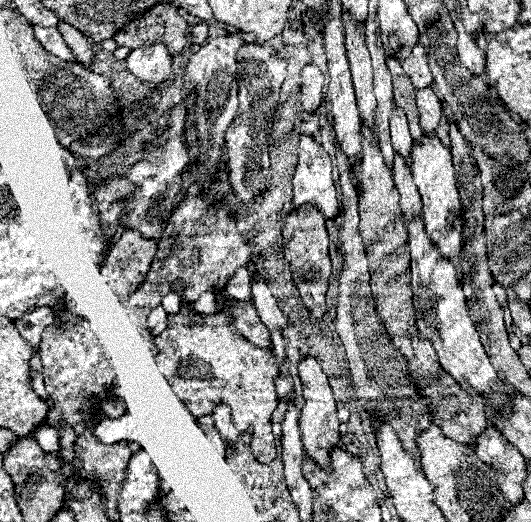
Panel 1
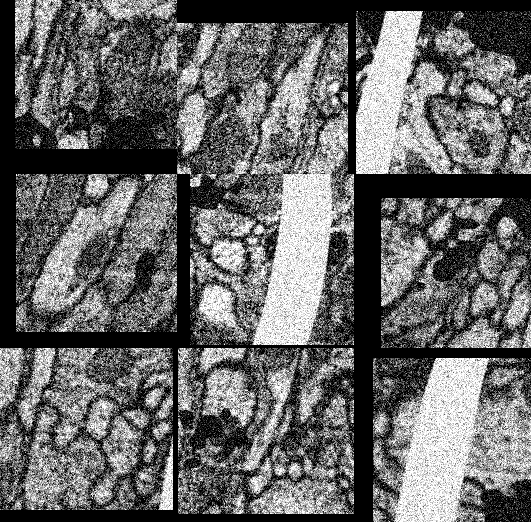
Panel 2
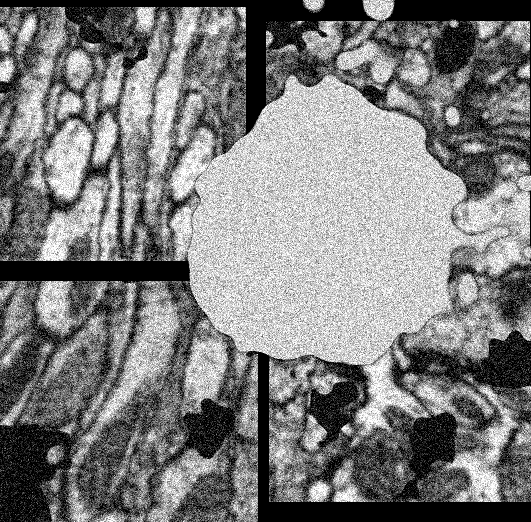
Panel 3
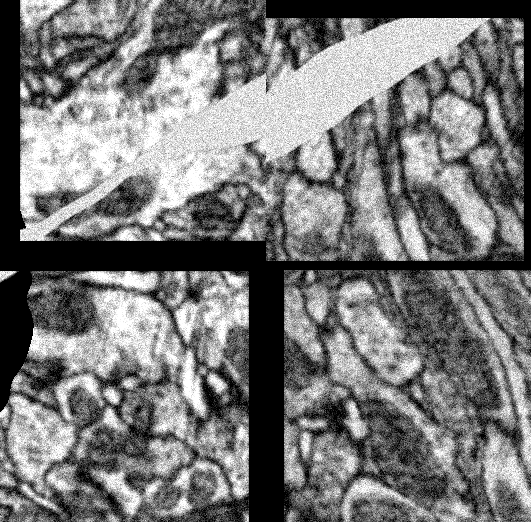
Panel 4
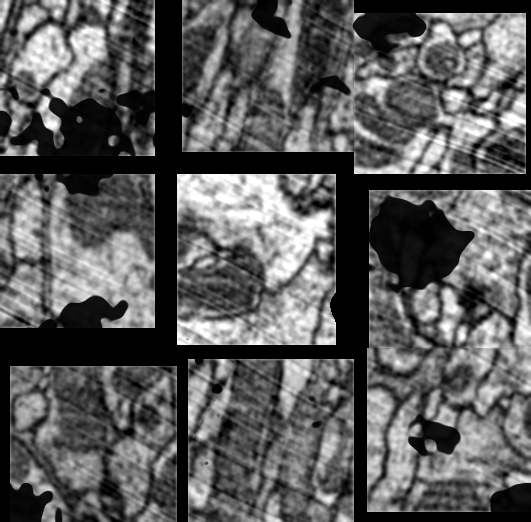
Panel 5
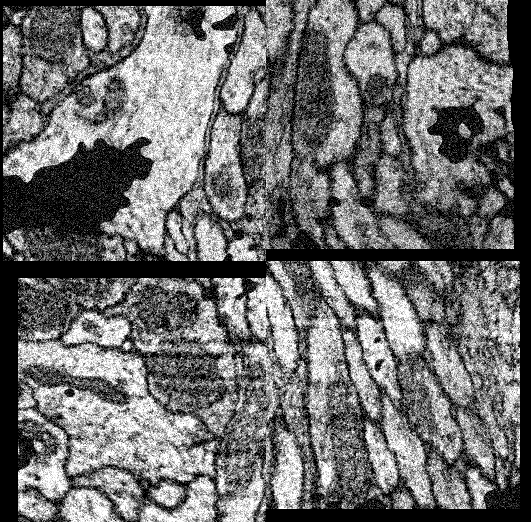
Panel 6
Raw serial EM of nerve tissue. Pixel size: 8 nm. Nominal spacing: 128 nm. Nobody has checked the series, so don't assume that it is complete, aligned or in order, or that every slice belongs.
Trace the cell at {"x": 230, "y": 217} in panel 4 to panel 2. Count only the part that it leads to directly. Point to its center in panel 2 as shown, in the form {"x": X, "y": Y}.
{"x": 389, "y": 475}

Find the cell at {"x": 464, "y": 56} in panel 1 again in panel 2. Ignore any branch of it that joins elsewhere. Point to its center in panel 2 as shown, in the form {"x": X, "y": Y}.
{"x": 438, "y": 229}

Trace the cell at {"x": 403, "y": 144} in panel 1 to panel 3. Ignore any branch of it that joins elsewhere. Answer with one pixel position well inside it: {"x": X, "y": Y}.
{"x": 113, "y": 80}

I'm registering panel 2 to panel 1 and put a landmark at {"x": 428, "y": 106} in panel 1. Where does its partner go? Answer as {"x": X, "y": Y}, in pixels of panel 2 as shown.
{"x": 480, "y": 301}

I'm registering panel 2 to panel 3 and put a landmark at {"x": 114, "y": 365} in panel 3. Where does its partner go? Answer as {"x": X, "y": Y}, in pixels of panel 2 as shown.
{"x": 125, "y": 322}

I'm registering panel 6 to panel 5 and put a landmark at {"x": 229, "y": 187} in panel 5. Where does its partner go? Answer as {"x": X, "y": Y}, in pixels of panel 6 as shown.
{"x": 21, "y": 165}

